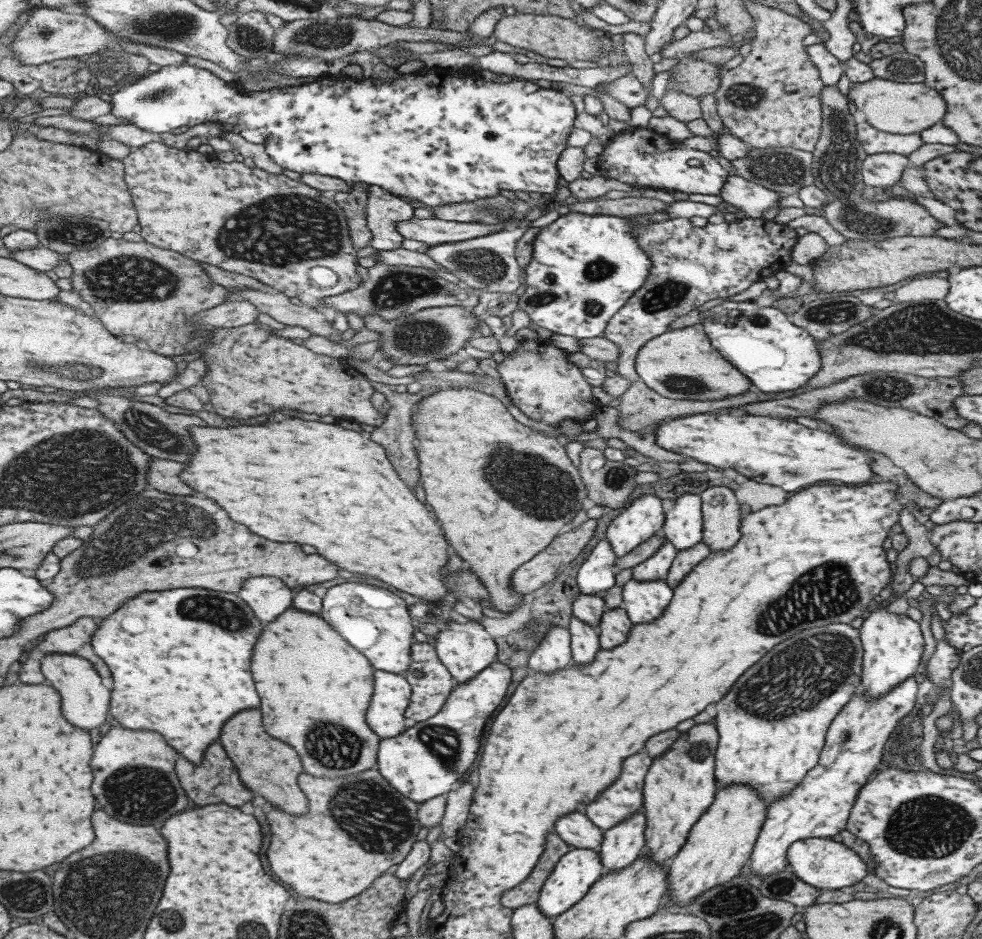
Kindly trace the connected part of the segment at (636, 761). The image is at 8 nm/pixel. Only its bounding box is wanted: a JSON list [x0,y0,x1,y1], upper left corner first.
[581,754,651,830]

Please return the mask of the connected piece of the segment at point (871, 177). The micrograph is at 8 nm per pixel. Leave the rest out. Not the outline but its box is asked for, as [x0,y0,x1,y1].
[860,153,913,191]

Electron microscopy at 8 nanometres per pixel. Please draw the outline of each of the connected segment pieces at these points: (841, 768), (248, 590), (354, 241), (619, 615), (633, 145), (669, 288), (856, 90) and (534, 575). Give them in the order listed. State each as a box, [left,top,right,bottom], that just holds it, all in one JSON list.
[[745,677,917,878],[236,576,295,622],[333,183,371,249],[597,608,632,649],[597,128,728,195],[602,211,797,383],[846,77,946,135],[510,519,597,596]]

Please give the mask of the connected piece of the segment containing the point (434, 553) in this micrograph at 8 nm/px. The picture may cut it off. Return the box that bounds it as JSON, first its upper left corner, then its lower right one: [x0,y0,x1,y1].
[179,417,447,604]

